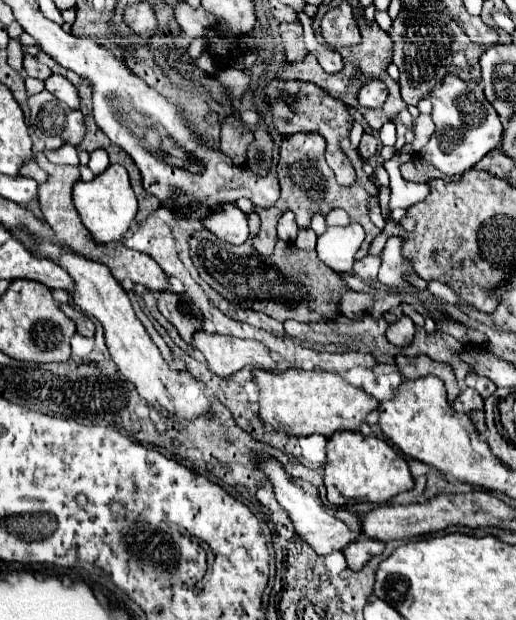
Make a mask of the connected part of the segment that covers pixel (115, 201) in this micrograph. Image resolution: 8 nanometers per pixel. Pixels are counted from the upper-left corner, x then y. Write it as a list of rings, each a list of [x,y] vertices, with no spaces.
[[[110,165],[104,173],[96,175],[92,181],[84,183],[78,181],[74,185],[74,193],[72,193],[72,201],[74,207],[82,219],[82,225],[90,231],[90,235],[94,237],[94,241],[98,243],[108,243],[108,241],[120,241],[120,237],[128,231],[130,223],[136,217],[136,195],[130,187],[128,181],[128,173],[122,165]]]

